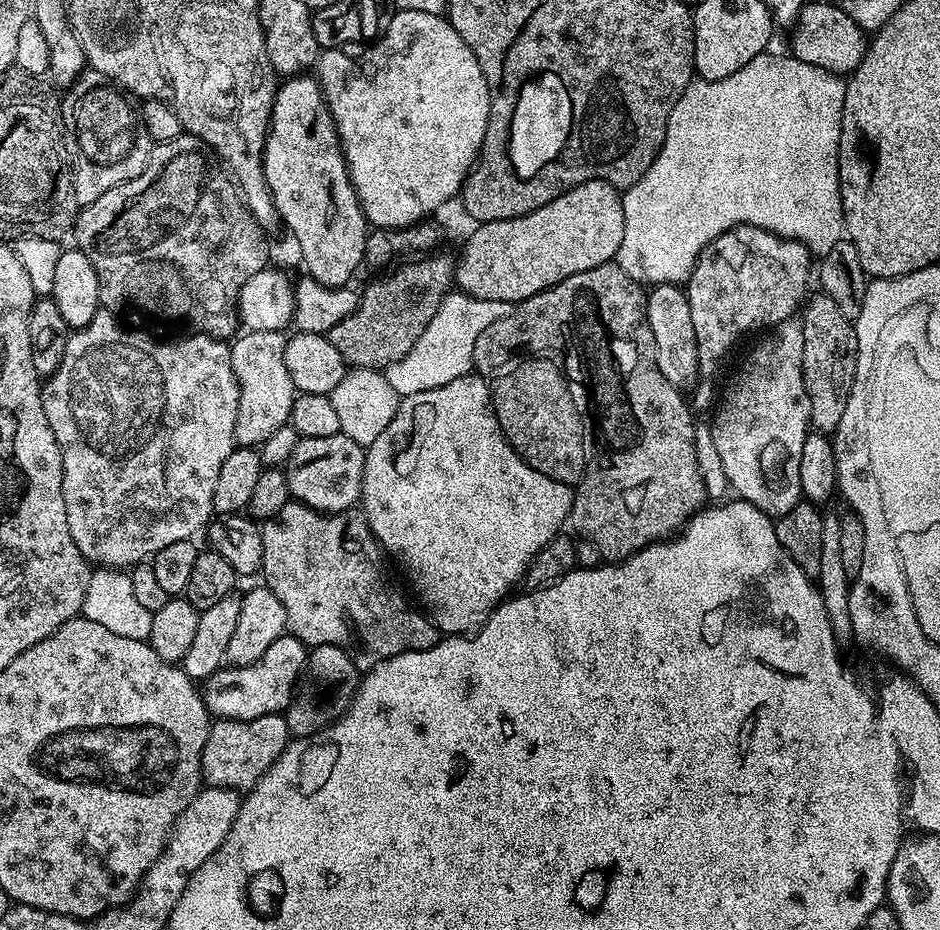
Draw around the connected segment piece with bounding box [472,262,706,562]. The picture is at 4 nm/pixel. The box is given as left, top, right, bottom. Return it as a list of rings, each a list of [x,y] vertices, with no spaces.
[[[609,262],[603,264],[602,266],[594,266],[594,270],[582,270],[582,274],[574,274],[570,278],[566,278],[562,282],[558,282],[554,286],[550,286],[546,290],[542,290],[538,294],[534,294],[530,298],[520,301],[513,307],[510,314],[506,314],[502,318],[498,318],[498,322],[490,322],[490,326],[486,326],[486,330],[482,330],[482,334],[478,334],[478,338],[474,342],[474,354],[472,355],[473,361],[478,362],[476,366],[476,374],[482,378],[483,381],[487,383],[488,389],[491,392],[491,404],[496,403],[496,396],[500,394],[502,396],[502,410],[504,414],[510,414],[512,422],[516,420],[516,368],[518,367],[518,362],[522,359],[522,354],[556,354],[552,352],[564,352],[564,360],[562,359],[562,367],[565,374],[568,375],[569,382],[578,390],[578,394],[582,398],[582,410],[584,411],[584,417],[586,418],[586,430],[588,431],[588,437],[590,441],[590,458],[588,459],[588,465],[584,471],[584,477],[580,479],[580,483],[575,485],[574,495],[572,497],[572,515],[570,517],[570,528],[572,524],[571,531],[575,533],[581,541],[588,541],[597,548],[598,554],[600,555],[601,561],[604,562],[619,562],[622,560],[627,560],[629,556],[633,556],[635,552],[641,552],[642,549],[647,548],[649,544],[654,544],[657,542],[667,541],[669,538],[675,537],[677,533],[681,531],[687,525],[688,521],[696,515],[697,512],[701,511],[705,507],[706,501],[704,501],[704,476],[700,473],[700,456],[696,453],[696,428],[692,425],[692,412],[693,409],[690,407],[688,409],[688,404],[684,401],[684,396],[677,385],[666,382],[666,378],[662,378],[662,370],[658,370],[658,362],[656,361],[656,347],[654,346],[654,334],[650,330],[650,322],[648,321],[648,298],[646,295],[646,288],[641,281],[630,278],[630,274],[626,274],[626,270],[622,270],[619,264],[615,262]]]

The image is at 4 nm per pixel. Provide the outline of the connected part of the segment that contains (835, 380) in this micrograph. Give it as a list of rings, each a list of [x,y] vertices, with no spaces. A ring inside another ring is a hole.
[[[817,294],[808,304],[802,319],[802,374],[806,394],[810,398],[809,425],[817,433],[832,434],[842,419],[847,396],[852,389],[856,369],[856,342],[853,325],[831,300]]]

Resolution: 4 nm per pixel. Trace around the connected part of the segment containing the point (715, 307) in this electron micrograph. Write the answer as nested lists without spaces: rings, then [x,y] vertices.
[[[752,224],[732,228],[704,247],[686,281],[690,318],[694,318],[694,334],[698,342],[701,377],[712,376],[719,370],[720,363],[727,358],[728,351],[735,346],[739,336],[744,336],[763,324],[776,326],[789,319],[790,310],[799,302],[800,295],[804,292],[804,283],[808,280],[808,251],[805,245],[796,240],[783,240],[781,236],[775,236]]]

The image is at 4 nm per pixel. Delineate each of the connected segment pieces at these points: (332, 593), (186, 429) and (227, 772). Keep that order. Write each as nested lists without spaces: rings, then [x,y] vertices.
[[[290,502],[282,506],[280,513],[262,528],[262,546],[264,547],[263,583],[282,602],[286,612],[286,629],[294,638],[306,646],[333,644],[340,640],[364,638],[364,620],[376,620],[376,616],[364,614],[366,608],[352,608],[352,600],[346,598],[346,584],[336,584],[336,548],[338,538],[344,532],[344,514],[325,514],[315,512],[307,504]]]
[[[107,310],[94,314],[86,327],[75,333],[74,340],[80,344],[88,344],[77,356],[65,355],[64,361],[55,376],[46,384],[44,409],[50,422],[50,430],[54,430],[54,438],[60,447],[64,463],[62,478],[62,494],[66,502],[66,522],[70,522],[70,534],[74,534],[74,542],[78,550],[82,550],[85,560],[96,566],[116,566],[122,559],[128,566],[135,565],[138,557],[136,551],[148,551],[154,554],[162,550],[162,546],[171,546],[174,542],[192,540],[195,532],[205,527],[213,519],[212,503],[214,502],[214,486],[218,482],[218,474],[222,470],[222,462],[237,447],[236,415],[238,414],[238,386],[230,366],[229,345],[222,340],[214,340],[211,336],[188,334],[185,340],[172,340],[169,344],[159,344],[148,336],[139,336],[136,332],[127,332],[119,324],[117,317]]]
[[[273,714],[253,720],[217,719],[209,727],[208,741],[200,755],[200,775],[209,788],[248,790],[260,775],[289,747],[290,733],[283,715]]]

